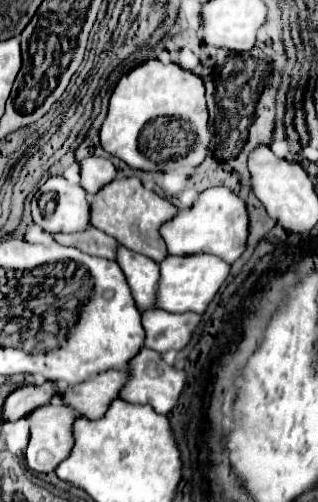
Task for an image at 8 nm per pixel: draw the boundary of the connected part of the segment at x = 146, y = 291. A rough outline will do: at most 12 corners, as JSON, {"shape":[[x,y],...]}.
{"shape":[[124,247],[122,267],[140,311],[156,309],[158,263]]}

